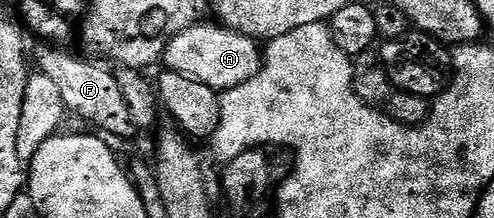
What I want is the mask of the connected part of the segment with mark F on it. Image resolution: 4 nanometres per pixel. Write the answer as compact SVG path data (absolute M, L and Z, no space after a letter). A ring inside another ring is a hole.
M50 43L39 44L39 49L33 50L32 57L38 60L39 72L46 74L48 79L55 83L56 87L60 90L60 95L63 103L66 105L67 110L73 114L76 113L80 118L88 121L90 124L116 136L128 139L138 133L137 125L131 117L130 107L126 103L124 93L120 87L115 72L111 73L100 65L82 61L66 52L65 48L55 47Z

